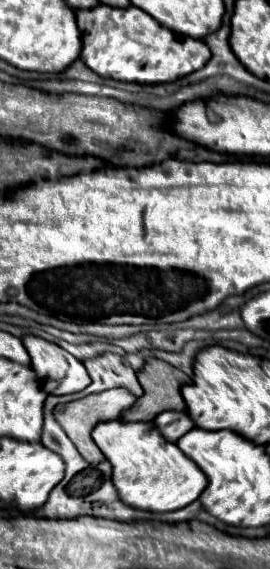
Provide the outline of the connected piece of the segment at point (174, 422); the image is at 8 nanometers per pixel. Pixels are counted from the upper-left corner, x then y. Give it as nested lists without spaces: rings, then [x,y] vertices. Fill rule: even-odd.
[[[161,412],[153,424],[169,442],[177,442],[185,432],[193,428],[193,420],[187,416],[187,412]]]

